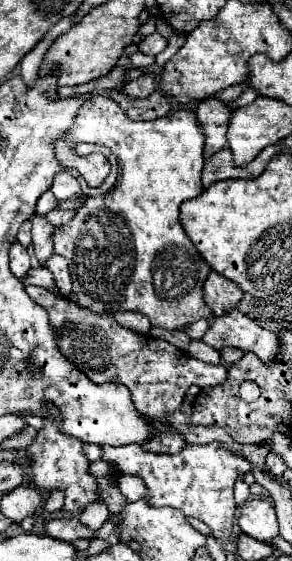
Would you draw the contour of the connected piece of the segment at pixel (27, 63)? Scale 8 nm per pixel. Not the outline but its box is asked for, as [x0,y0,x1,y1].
[21,16,73,86]

